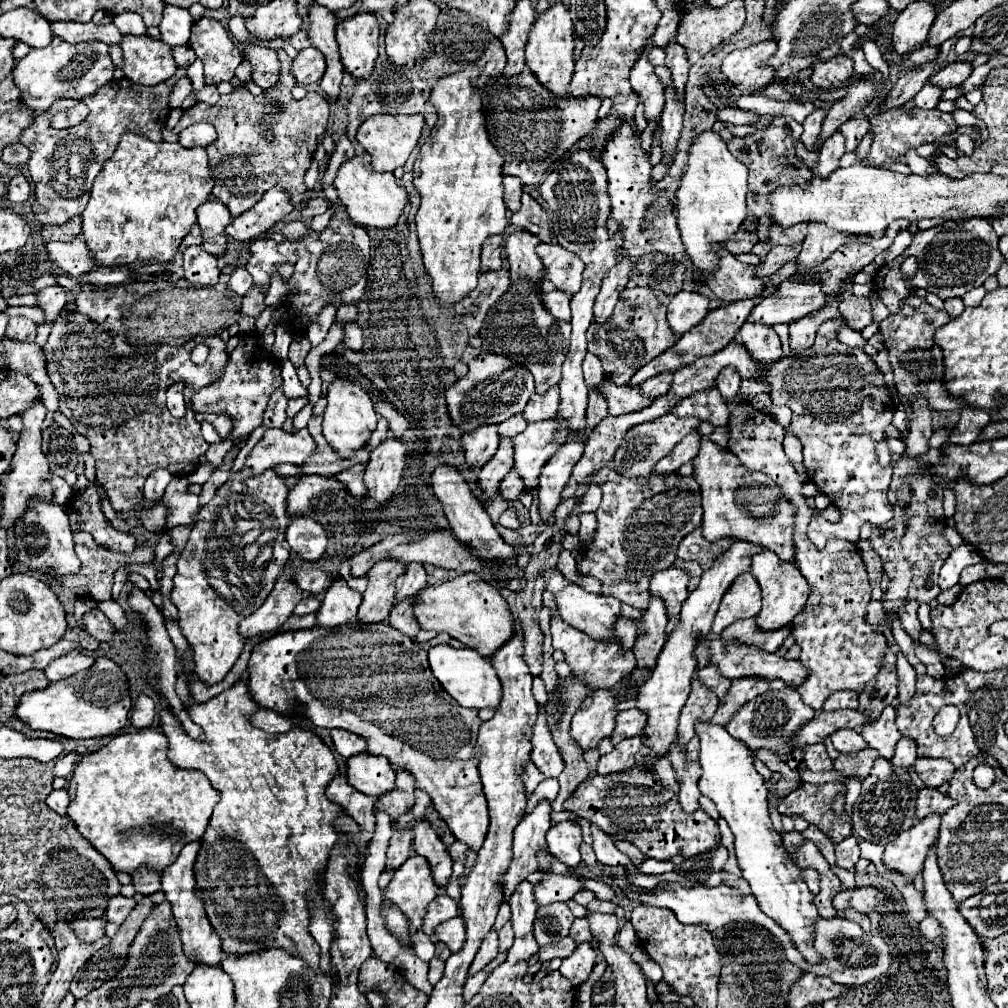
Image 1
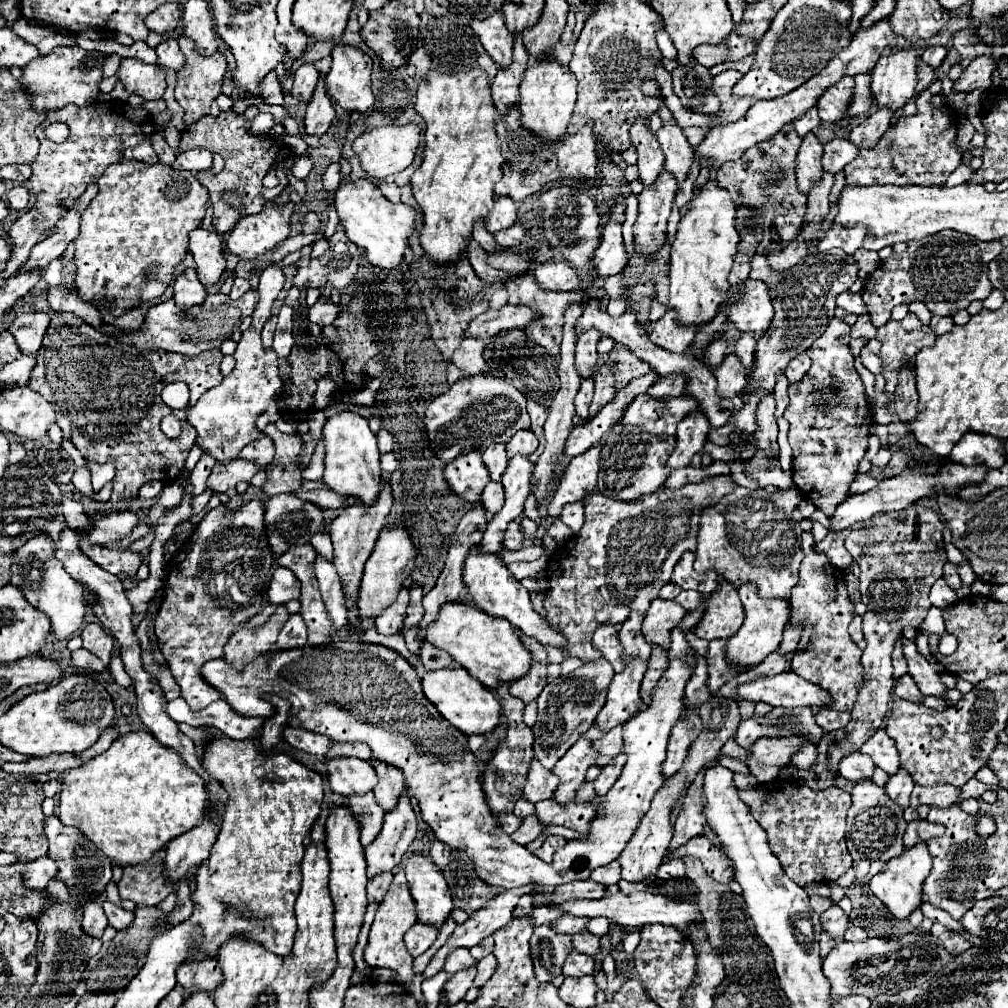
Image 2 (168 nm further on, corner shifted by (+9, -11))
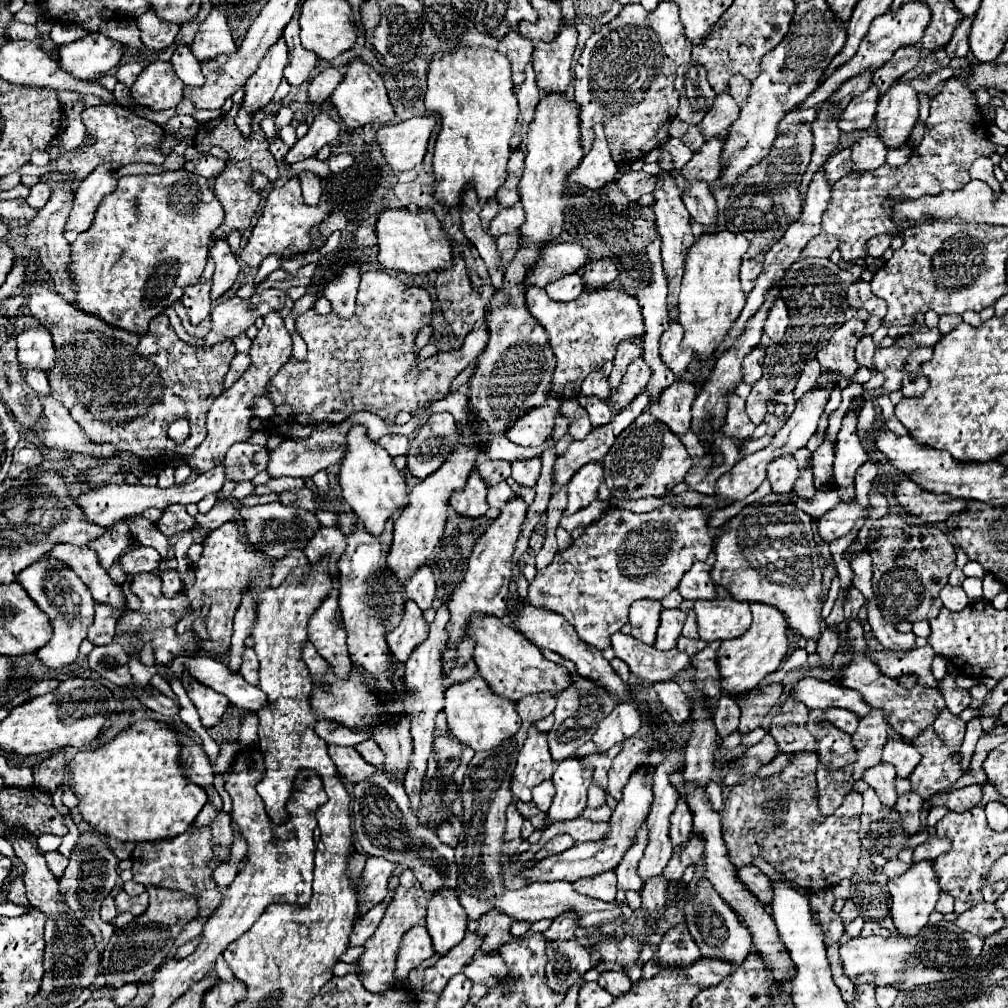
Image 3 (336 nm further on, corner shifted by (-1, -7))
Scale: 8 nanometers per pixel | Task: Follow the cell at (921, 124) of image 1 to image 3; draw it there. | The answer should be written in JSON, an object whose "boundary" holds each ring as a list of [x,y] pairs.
{"boundary":[[[956,77],[944,81],[944,89],[930,99],[930,117],[926,119],[926,133],[920,145],[914,147],[908,163],[892,167],[884,163],[876,171],[850,171],[844,179],[832,185],[832,205],[822,217],[826,233],[840,241],[842,259],[864,259],[866,243],[880,233],[896,231],[890,213],[882,209],[886,197],[920,197],[926,193],[942,193],[946,189],[960,189],[970,181],[970,163],[980,155],[990,155],[996,145],[988,139],[986,123],[978,113],[978,103],[972,91]]]}

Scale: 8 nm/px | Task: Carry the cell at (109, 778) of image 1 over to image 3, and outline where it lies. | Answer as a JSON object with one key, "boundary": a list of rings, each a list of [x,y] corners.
{"boundary":[[[140,719],[140,721],[134,721],[128,729],[120,731],[104,747],[76,753],[76,757],[68,763],[68,769],[70,769],[68,787],[78,797],[78,811],[82,819],[90,827],[94,827],[94,831],[124,843],[172,839],[184,833],[194,823],[196,815],[206,803],[206,791],[200,785],[192,783],[186,775],[178,773],[176,767],[182,767],[180,743],[176,739],[176,731],[168,723]]]}

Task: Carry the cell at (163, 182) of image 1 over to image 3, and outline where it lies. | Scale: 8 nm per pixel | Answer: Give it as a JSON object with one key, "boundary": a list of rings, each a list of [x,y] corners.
{"boundary":[[[186,169],[164,171],[158,175],[124,175],[118,179],[116,191],[102,199],[96,217],[88,231],[80,233],[72,243],[70,271],[78,291],[76,307],[100,317],[108,325],[144,333],[152,317],[160,315],[164,307],[180,299],[186,285],[198,283],[206,261],[208,245],[214,229],[224,221],[222,203],[208,187],[206,179]]]}

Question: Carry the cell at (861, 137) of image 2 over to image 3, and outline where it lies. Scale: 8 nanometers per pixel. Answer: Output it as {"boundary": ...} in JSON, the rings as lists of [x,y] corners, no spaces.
{"boundary":[[[866,135],[852,145],[852,161],[856,171],[872,171],[886,163],[888,149],[880,143],[880,135]]]}

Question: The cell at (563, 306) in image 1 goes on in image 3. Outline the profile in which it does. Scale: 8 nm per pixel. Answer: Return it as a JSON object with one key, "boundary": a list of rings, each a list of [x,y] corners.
{"boundary":[[[368,271],[362,275],[356,311],[350,319],[340,319],[334,313],[322,317],[314,309],[302,313],[298,317],[296,329],[308,345],[308,359],[302,363],[290,359],[272,377],[272,383],[268,385],[268,393],[270,393],[272,403],[276,405],[276,417],[272,421],[268,419],[266,427],[280,431],[280,435],[284,437],[286,437],[286,431],[292,437],[296,435],[302,437],[306,435],[304,427],[324,429],[324,427],[330,427],[342,421],[344,417],[356,411],[372,411],[384,417],[386,423],[392,423],[398,411],[414,411],[414,409],[424,407],[430,401],[446,397],[450,391],[452,379],[484,351],[488,337],[490,337],[488,325],[482,323],[478,329],[472,329],[466,335],[464,347],[460,347],[460,351],[440,353],[422,363],[414,363],[416,353],[418,353],[414,349],[414,333],[418,333],[424,327],[424,319],[432,319],[432,301],[430,301],[428,291],[414,287],[414,285],[406,285],[398,277],[392,277],[382,271]]]}

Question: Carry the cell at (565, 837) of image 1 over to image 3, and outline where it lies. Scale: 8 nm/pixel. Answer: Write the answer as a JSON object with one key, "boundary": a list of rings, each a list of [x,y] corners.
{"boundary":[[[556,835],[556,837],[552,837],[552,839],[534,855],[534,859],[540,861],[540,859],[544,859],[544,857],[550,857],[550,855],[556,855],[556,853],[560,853],[560,851],[570,849],[572,845],[574,845],[574,839],[572,839],[570,835]]]}

